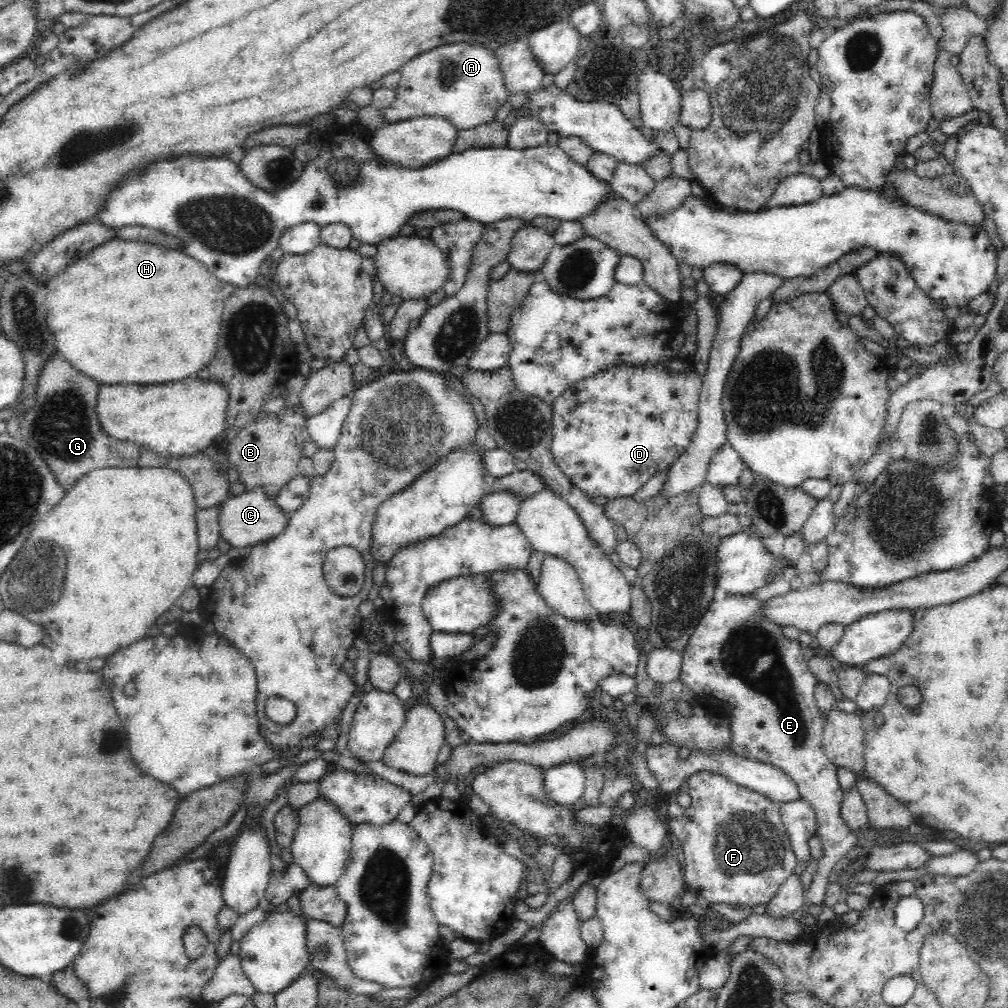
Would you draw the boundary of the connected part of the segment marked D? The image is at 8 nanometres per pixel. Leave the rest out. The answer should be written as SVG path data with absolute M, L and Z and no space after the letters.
M656 361L651 365L628 365L623 362L608 365L591 377L576 381L551 404L550 452L554 463L572 486L586 496L631 497L650 478L666 472L692 442L698 424L702 377L694 364L676 362L669 366Z

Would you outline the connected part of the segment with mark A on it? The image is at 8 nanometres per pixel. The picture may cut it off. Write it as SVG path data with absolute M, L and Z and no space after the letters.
M452 43L423 52L405 64L395 90L395 99L380 111L381 126L412 118L446 118L458 131L472 130L494 120L500 106L507 102L507 92L494 51L483 45Z

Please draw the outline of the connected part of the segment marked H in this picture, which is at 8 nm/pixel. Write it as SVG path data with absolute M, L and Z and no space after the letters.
M110 240L96 249L72 262L70 266L63 268L47 285L50 294L45 300L45 310L48 314L46 322L58 350L64 354L64 358L84 376L98 380L102 384L164 384L164 382L180 382L188 376L192 376L198 370L204 370L214 352L216 352L216 340L218 340L218 330L222 322L222 308L224 308L225 298L222 296L222 283L210 274L210 271L194 258L188 258L182 252L176 250L166 250L156 244L140 244L140 242L122 242L122 240Z

